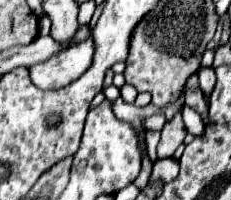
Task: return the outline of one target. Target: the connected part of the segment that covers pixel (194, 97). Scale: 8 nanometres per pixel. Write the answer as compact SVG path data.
M192 74L186 80L186 104L192 106L204 118L204 122L208 120L208 106L206 106L206 100L204 100L202 90L198 86L198 76L196 74Z

